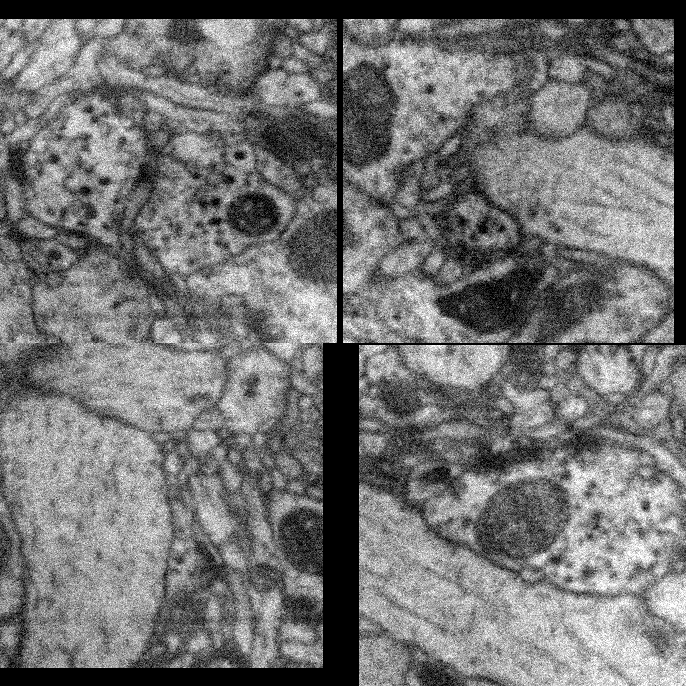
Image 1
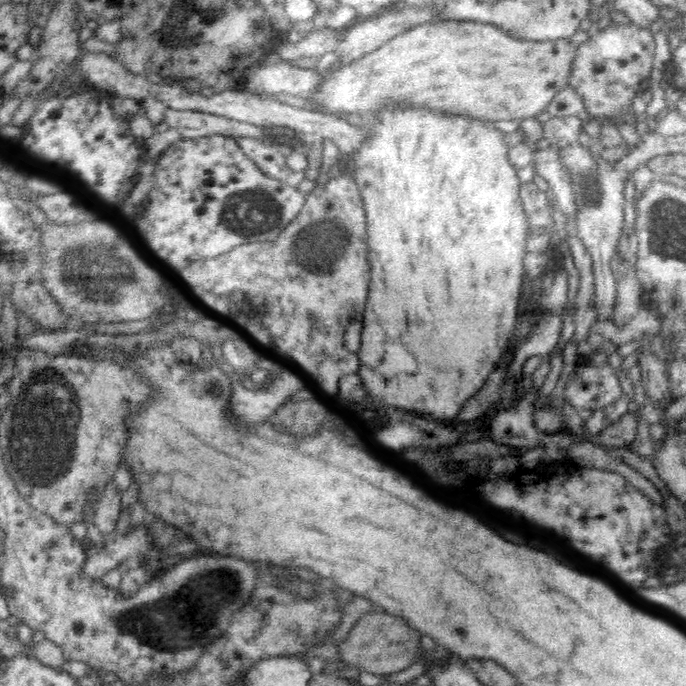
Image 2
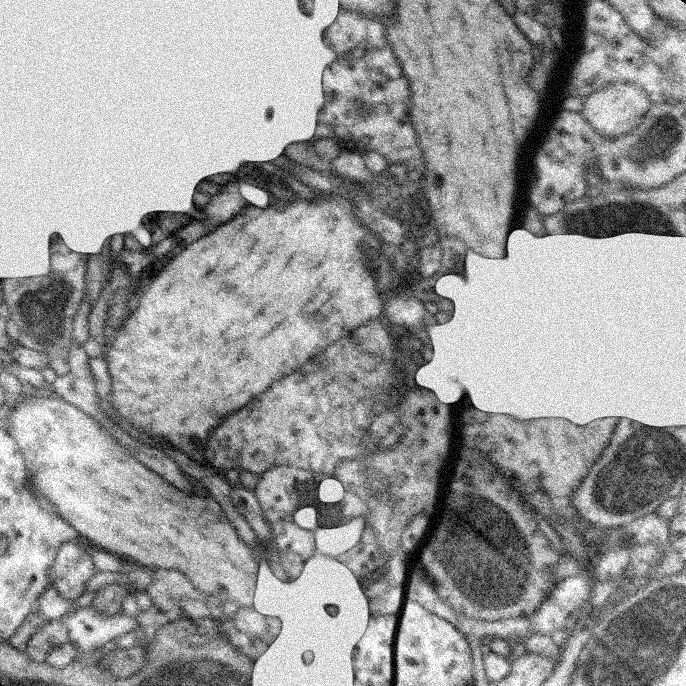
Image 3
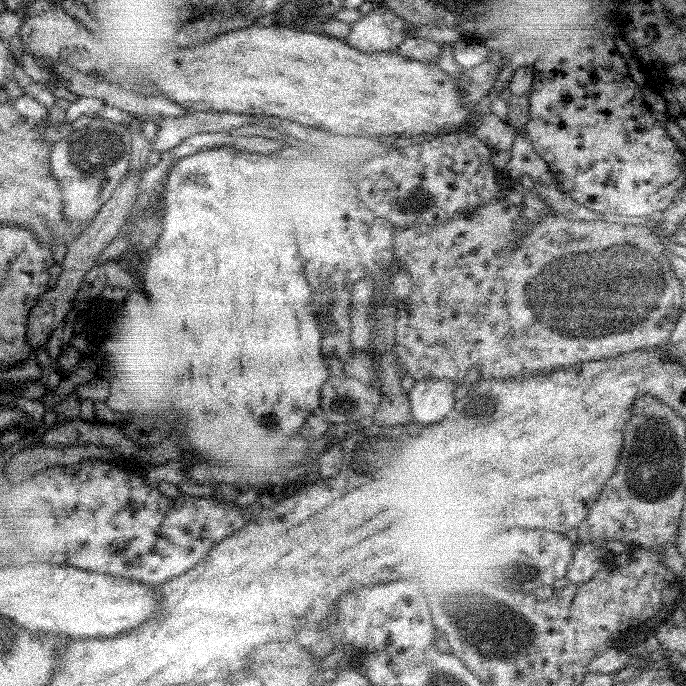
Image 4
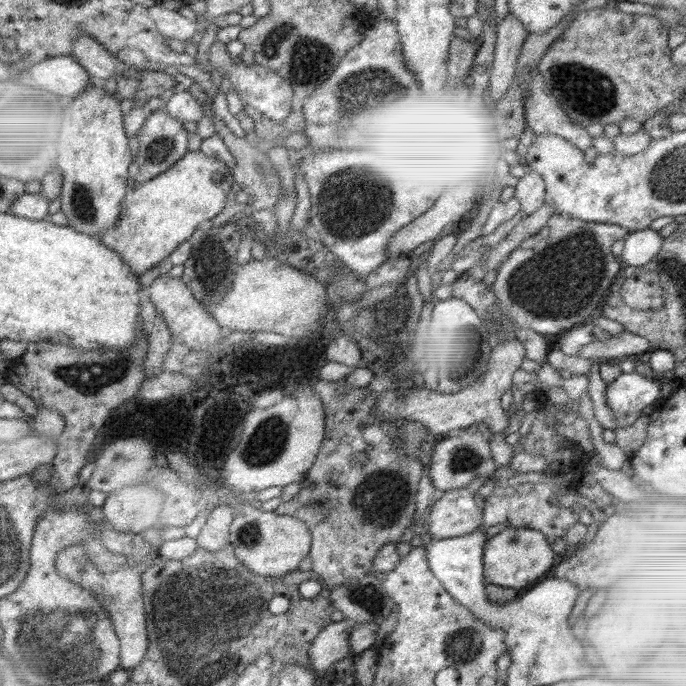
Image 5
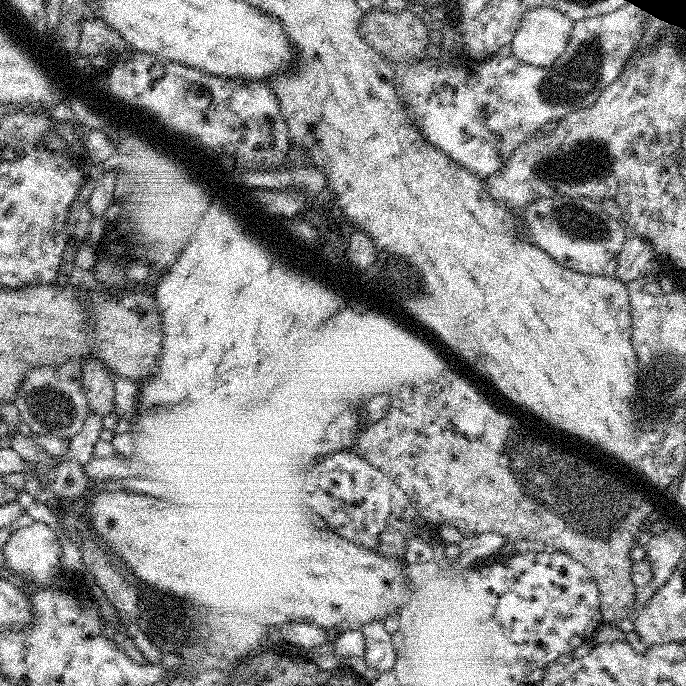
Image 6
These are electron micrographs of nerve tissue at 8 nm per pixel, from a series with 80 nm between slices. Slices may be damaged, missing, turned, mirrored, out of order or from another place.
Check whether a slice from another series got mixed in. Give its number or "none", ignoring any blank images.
5

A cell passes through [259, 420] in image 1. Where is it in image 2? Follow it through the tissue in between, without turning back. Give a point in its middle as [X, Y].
[608, 69]

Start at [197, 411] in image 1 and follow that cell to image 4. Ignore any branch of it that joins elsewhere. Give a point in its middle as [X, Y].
[319, 82]

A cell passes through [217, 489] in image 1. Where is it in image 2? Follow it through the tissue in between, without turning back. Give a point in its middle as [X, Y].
[547, 163]

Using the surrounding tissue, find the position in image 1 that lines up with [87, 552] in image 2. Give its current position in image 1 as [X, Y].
[411, 235]

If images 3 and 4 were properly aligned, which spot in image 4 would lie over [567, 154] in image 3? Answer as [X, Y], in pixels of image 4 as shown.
[402, 647]

